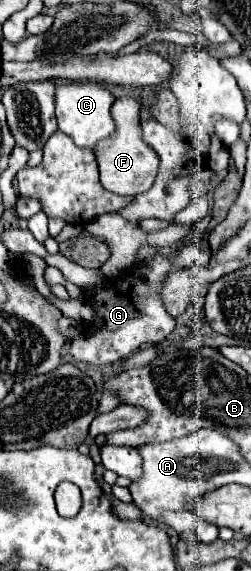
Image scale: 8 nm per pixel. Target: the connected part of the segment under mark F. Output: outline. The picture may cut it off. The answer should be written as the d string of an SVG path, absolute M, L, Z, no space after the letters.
M122 96L112 104L112 118L116 122L116 132L102 142L96 144L94 154L100 170L100 182L106 190L120 194L120 196L136 196L146 192L156 178L160 158L158 154L142 140L142 128L140 128L140 104L130 98Z

